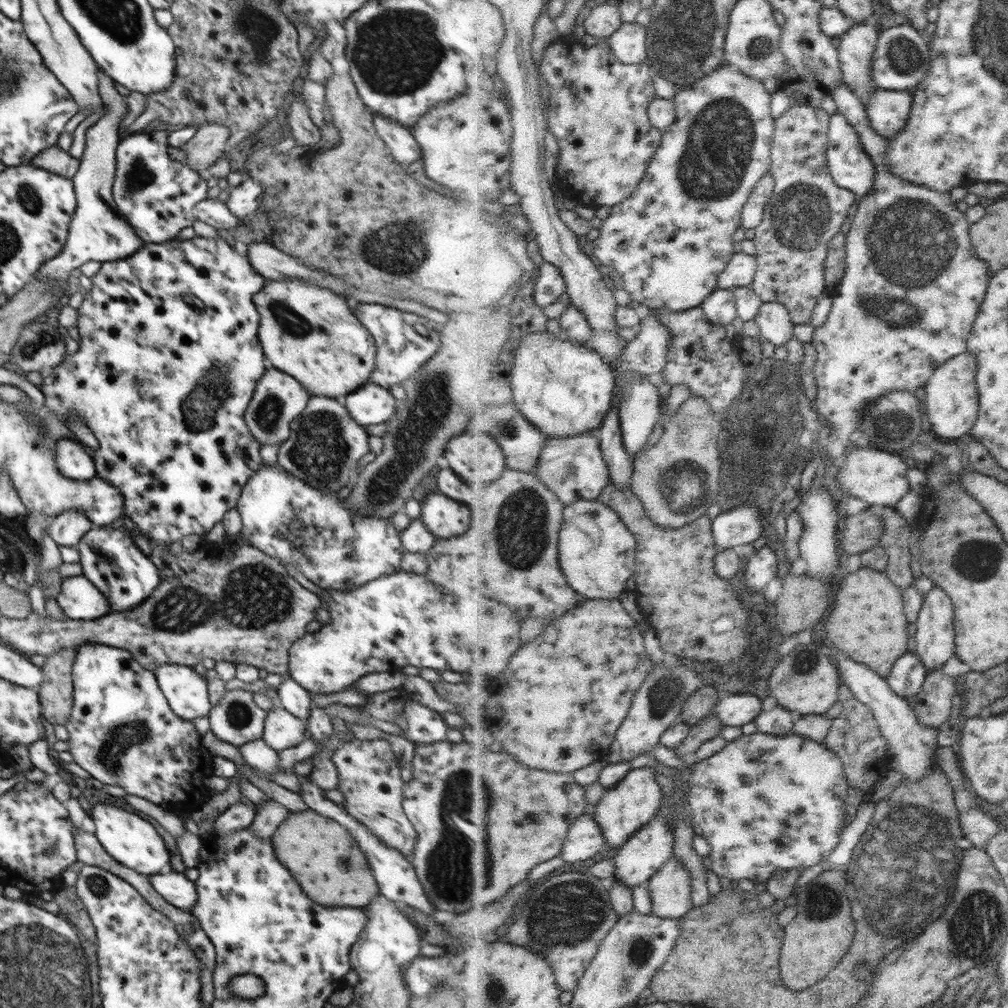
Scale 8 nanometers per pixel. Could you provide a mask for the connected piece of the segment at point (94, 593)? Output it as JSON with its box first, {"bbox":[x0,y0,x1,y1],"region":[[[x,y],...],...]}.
{"bbox":[55,574,110,620],"region":[[[83,574],[64,578],[55,599],[62,612],[74,620],[92,620],[110,612],[108,598]]]}

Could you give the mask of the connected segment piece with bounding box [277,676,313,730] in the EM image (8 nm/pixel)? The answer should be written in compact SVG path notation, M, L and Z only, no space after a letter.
M290 676L279 685L277 694L280 698L280 704L290 714L302 719L304 727L308 730L308 718L313 707L311 694Z

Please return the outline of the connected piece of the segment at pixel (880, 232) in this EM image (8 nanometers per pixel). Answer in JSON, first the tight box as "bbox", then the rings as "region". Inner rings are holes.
{"bbox":[814,84,988,466],"region":[[[842,84],[835,93],[836,102],[838,102],[839,112],[845,114],[848,120],[855,124],[856,129],[863,137],[864,146],[867,148],[868,153],[872,155],[878,167],[878,178],[876,178],[876,186],[872,191],[868,192],[868,196],[864,197],[859,203],[859,210],[853,222],[848,227],[847,238],[847,254],[848,254],[848,271],[841,288],[834,292],[834,304],[831,310],[830,320],[824,328],[816,330],[814,334],[814,344],[818,349],[818,366],[816,366],[816,379],[818,379],[818,400],[814,403],[820,414],[820,418],[831,427],[831,436],[825,443],[828,455],[832,458],[832,462],[836,466],[844,466],[846,462],[847,450],[852,446],[850,436],[856,430],[862,430],[862,423],[864,423],[863,410],[877,402],[882,396],[891,394],[894,391],[906,390],[916,392],[918,387],[926,386],[928,380],[935,374],[935,370],[948,362],[953,356],[962,354],[967,351],[967,340],[971,336],[971,329],[974,327],[975,320],[979,316],[980,303],[984,300],[984,295],[988,288],[988,262],[976,258],[972,244],[970,244],[970,236],[968,236],[968,220],[966,216],[956,208],[956,202],[952,200],[950,192],[936,192],[936,189],[928,188],[928,186],[920,186],[914,182],[908,182],[904,178],[900,178],[898,174],[892,172],[890,168],[890,160],[888,160],[888,151],[890,151],[890,139],[882,136],[870,120],[868,106],[866,100],[862,99],[850,85]]]}

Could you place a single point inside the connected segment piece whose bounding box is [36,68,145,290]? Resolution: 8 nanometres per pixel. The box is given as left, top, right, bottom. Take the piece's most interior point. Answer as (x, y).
(98, 232)

